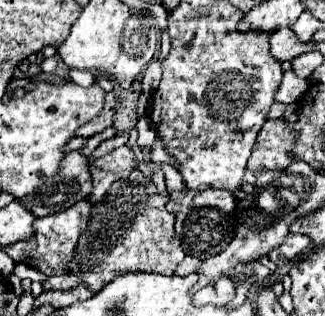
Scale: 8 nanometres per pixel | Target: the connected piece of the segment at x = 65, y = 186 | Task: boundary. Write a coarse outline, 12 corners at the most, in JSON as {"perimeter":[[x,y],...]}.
{"perimeter":[[65,156],[45,188],[19,204],[41,218],[71,208],[91,188],[89,162]]}

